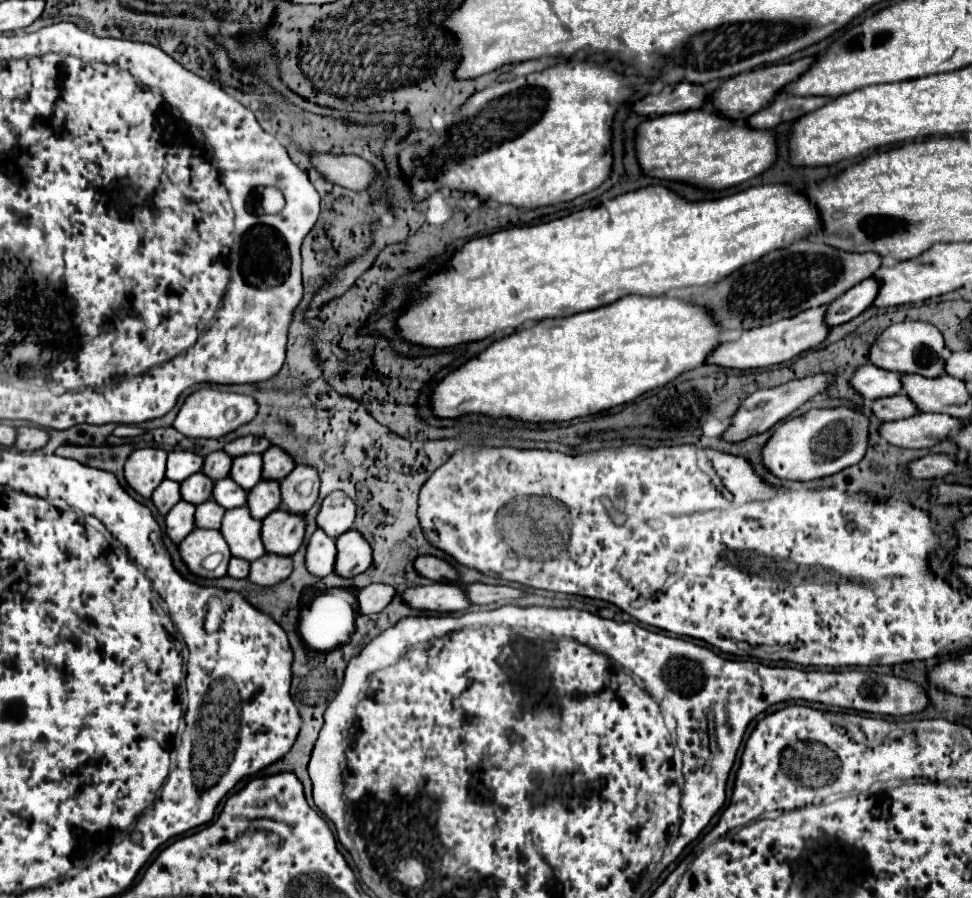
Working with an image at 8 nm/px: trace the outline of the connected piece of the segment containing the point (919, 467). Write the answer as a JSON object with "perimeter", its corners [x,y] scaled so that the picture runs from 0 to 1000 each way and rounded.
{"perimeter":[[[954,506],[935,517],[939,532],[970,532],[983,523],[983,510],[976,506]]]}

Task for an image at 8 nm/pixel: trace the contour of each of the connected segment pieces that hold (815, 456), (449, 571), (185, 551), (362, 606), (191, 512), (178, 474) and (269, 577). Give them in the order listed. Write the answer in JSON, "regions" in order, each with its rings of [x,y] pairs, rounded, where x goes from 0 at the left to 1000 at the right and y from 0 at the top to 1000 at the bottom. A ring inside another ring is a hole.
{"regions":[[[[873,452],[847,454],[847,457],[836,454],[836,457],[828,459],[826,463],[812,465],[810,470],[806,470],[797,479],[797,483],[791,488],[791,492],[785,499],[785,514],[797,530],[801,530],[806,535],[830,537],[830,535],[838,535],[838,532],[859,528],[871,519],[882,517],[890,508],[892,492],[894,492],[894,474],[896,474],[896,468],[882,454],[873,454]]],[[[431,619],[431,624],[427,624],[427,635],[445,648],[470,648],[472,646],[470,633],[450,619]]],[[[201,588],[186,606],[184,606],[184,615],[186,621],[190,624],[190,628],[197,633],[197,637],[201,641],[207,644],[227,644],[234,639],[234,630],[236,630],[236,621],[238,621],[238,612],[234,608],[234,604],[229,601],[227,590],[209,590],[209,588]],[[219,615],[227,615],[229,624],[221,635],[211,635],[207,630],[207,626],[219,617]]],[[[380,650],[373,657],[369,657],[369,684],[388,684],[392,682],[406,664],[406,655],[402,650]]],[[[186,557],[172,572],[172,595],[178,604],[186,604],[201,588],[201,563]]],[[[180,501],[174,503],[172,510],[172,532],[180,537],[188,537],[192,530],[205,526],[209,521],[209,510],[197,501]]],[[[273,617],[266,624],[258,626],[256,646],[266,653],[281,653],[301,637],[301,624],[297,619],[287,617]]]]}

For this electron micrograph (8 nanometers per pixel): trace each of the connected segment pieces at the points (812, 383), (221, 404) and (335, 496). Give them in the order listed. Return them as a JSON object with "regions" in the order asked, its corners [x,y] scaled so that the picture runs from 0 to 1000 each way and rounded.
{"regions":[[[[841,416],[841,419],[832,419],[832,421],[824,421],[824,423],[814,423],[810,428],[803,428],[803,430],[797,430],[797,432],[791,432],[791,434],[781,434],[777,439],[773,439],[758,457],[758,461],[754,463],[752,468],[752,474],[744,481],[746,490],[764,490],[764,488],[771,488],[771,486],[777,486],[777,483],[783,483],[791,477],[795,477],[799,470],[812,465],[824,450],[832,448],[834,443],[838,443],[841,439],[845,439],[855,425],[857,425],[857,416]]],[[[211,430],[211,432],[197,437],[190,443],[178,474],[194,488],[227,488],[234,481],[240,481],[246,474],[260,468],[264,463],[264,457],[266,457],[266,450],[258,441],[240,439],[240,437],[231,437],[231,434],[225,434],[225,432],[213,432]]],[[[347,546],[347,548],[341,548],[330,559],[330,568],[326,572],[326,584],[338,597],[347,599],[353,592],[363,588],[365,575],[367,575],[367,561],[355,548]]]]}

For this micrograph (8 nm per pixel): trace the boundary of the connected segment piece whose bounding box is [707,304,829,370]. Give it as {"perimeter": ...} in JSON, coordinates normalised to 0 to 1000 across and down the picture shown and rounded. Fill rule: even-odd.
{"perimeter":[[[851,339],[843,343],[832,343],[824,347],[822,352],[806,354],[797,361],[791,363],[781,363],[775,367],[769,367],[760,379],[756,381],[746,381],[742,383],[729,399],[727,403],[740,405],[746,410],[783,410],[783,408],[793,408],[793,405],[803,405],[808,401],[818,399],[820,394],[838,388],[853,374],[853,363],[851,363]]]}

